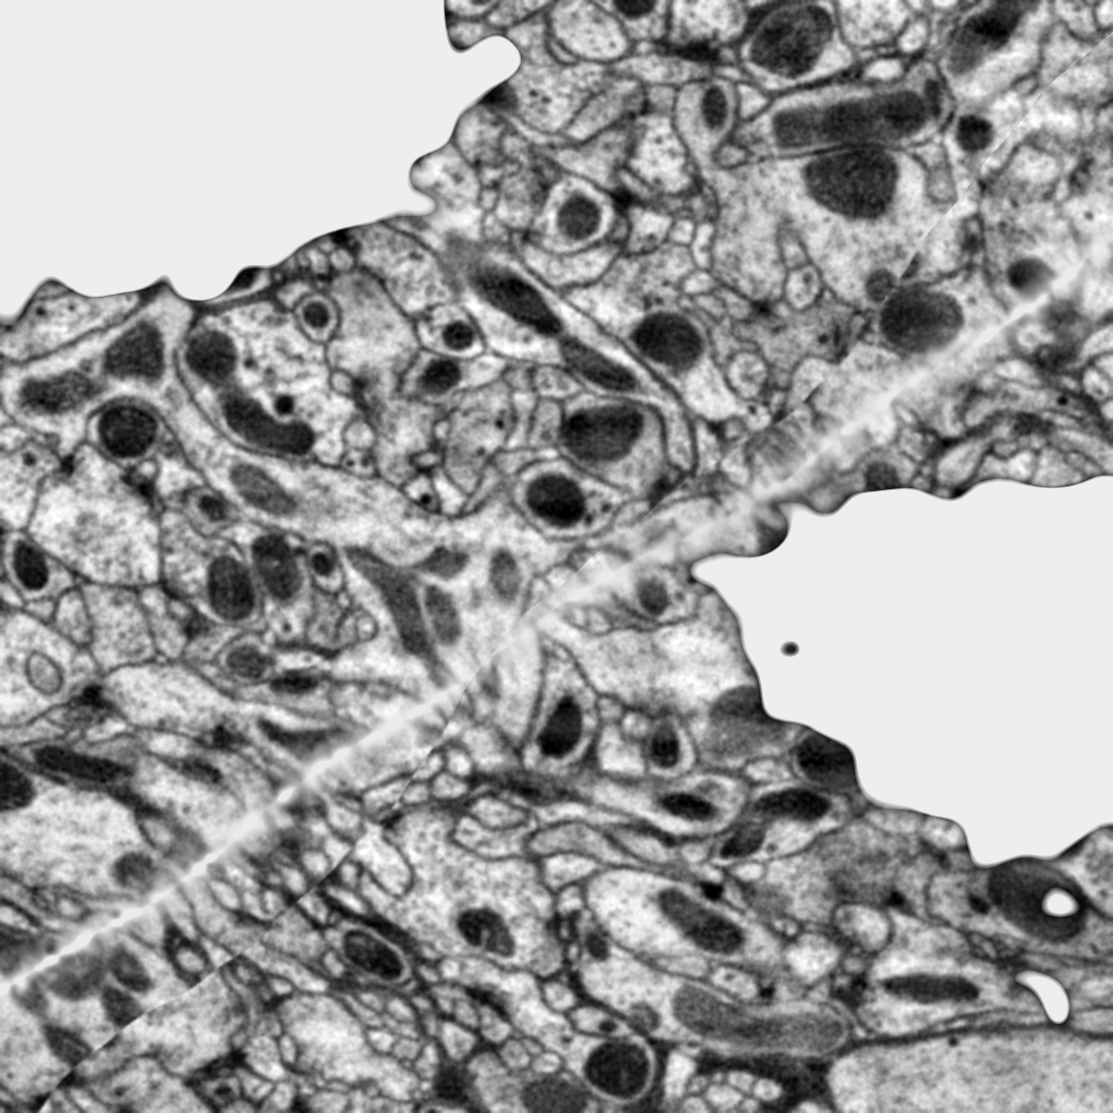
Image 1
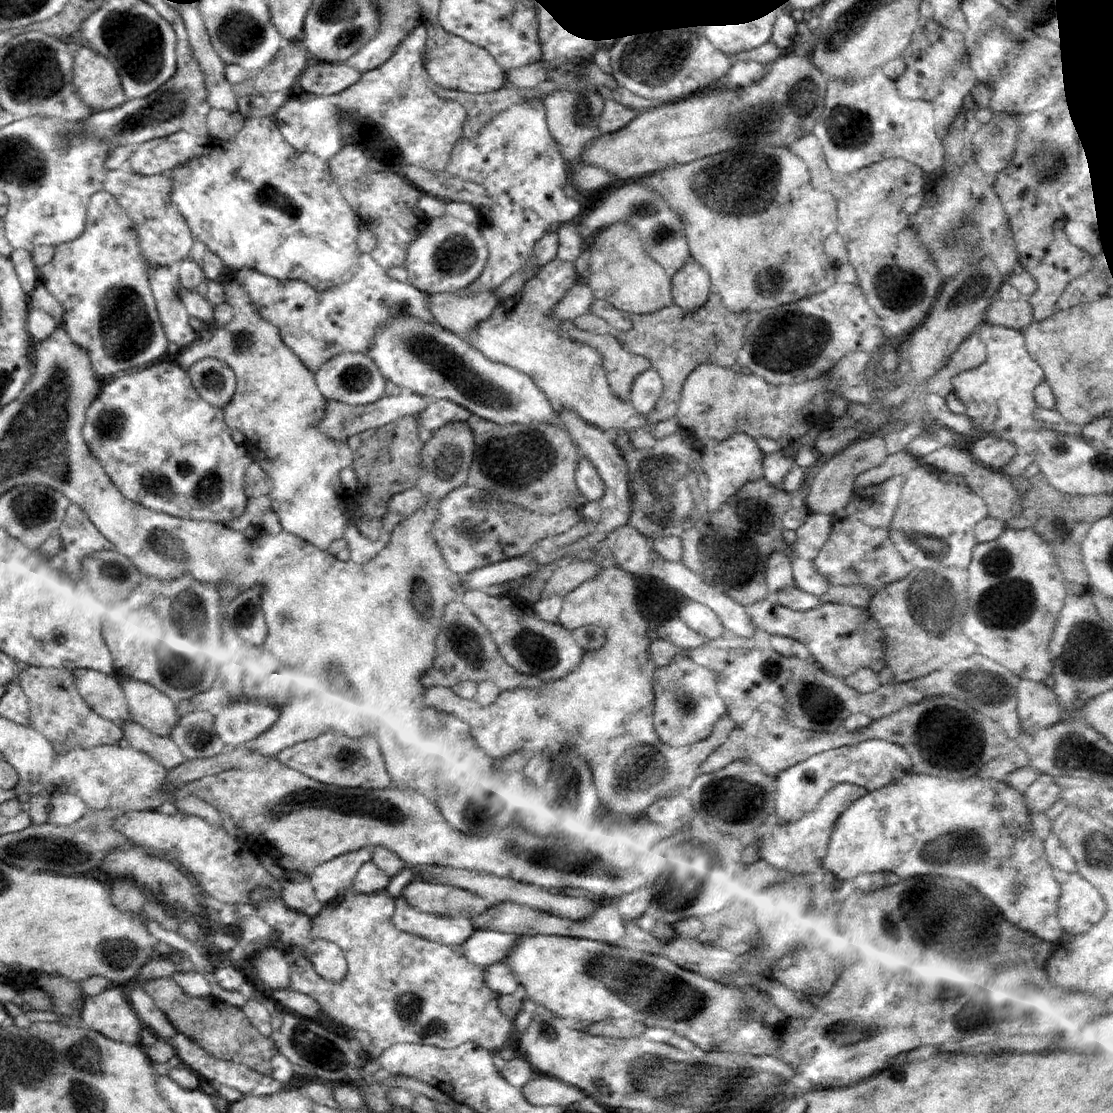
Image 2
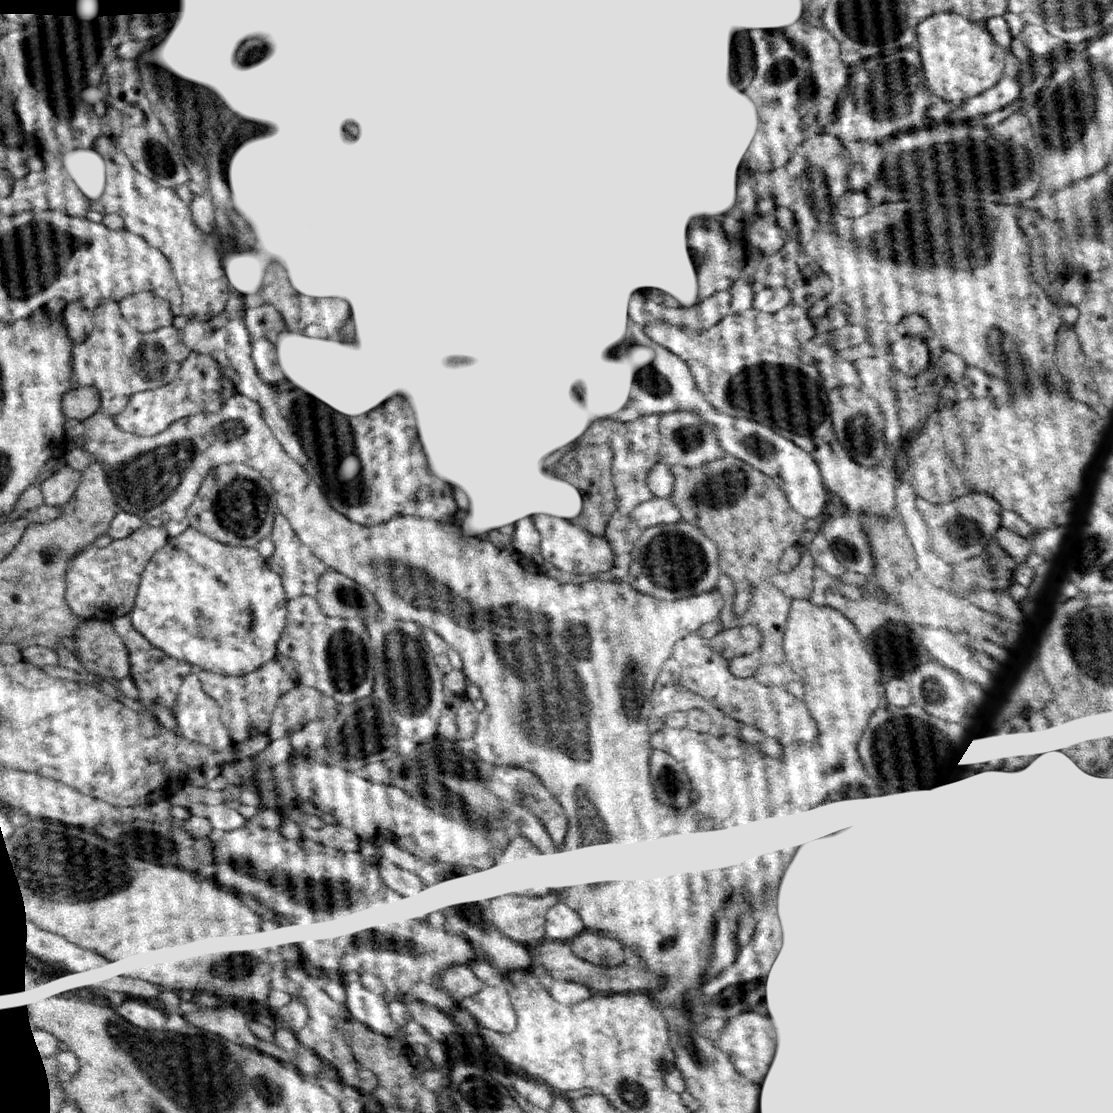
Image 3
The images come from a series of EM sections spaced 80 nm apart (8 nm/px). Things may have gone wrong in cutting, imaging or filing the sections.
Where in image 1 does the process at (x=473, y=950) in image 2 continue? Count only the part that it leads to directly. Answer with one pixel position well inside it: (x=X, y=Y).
(x=566, y=869)

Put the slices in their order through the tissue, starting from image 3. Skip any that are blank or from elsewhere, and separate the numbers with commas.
3, 1, 2

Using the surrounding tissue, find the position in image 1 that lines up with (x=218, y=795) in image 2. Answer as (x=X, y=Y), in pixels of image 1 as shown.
(x=258, y=724)

